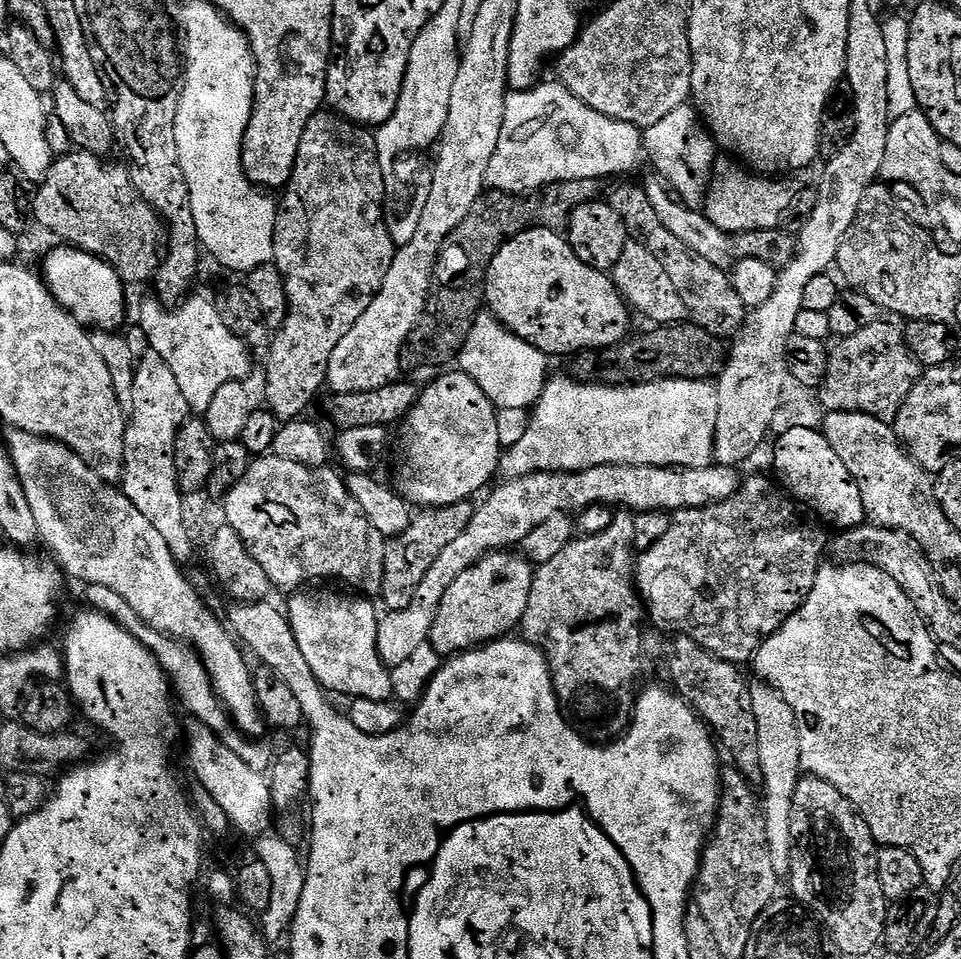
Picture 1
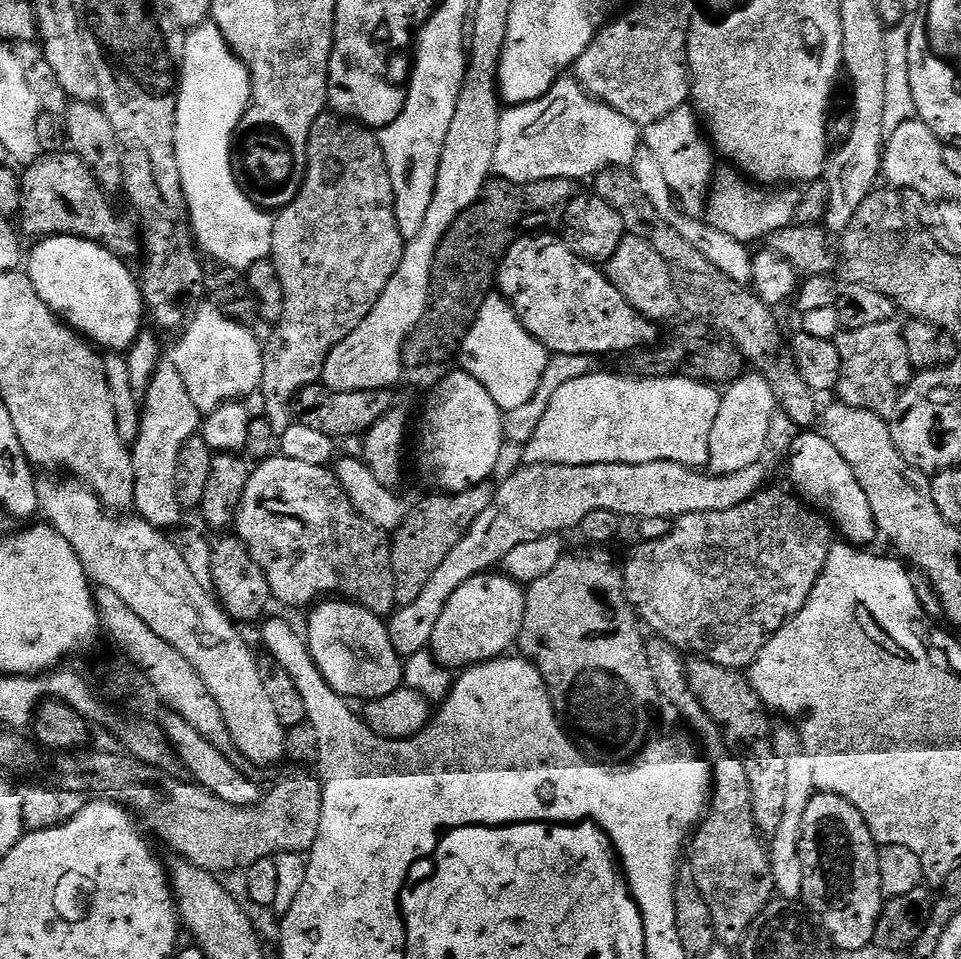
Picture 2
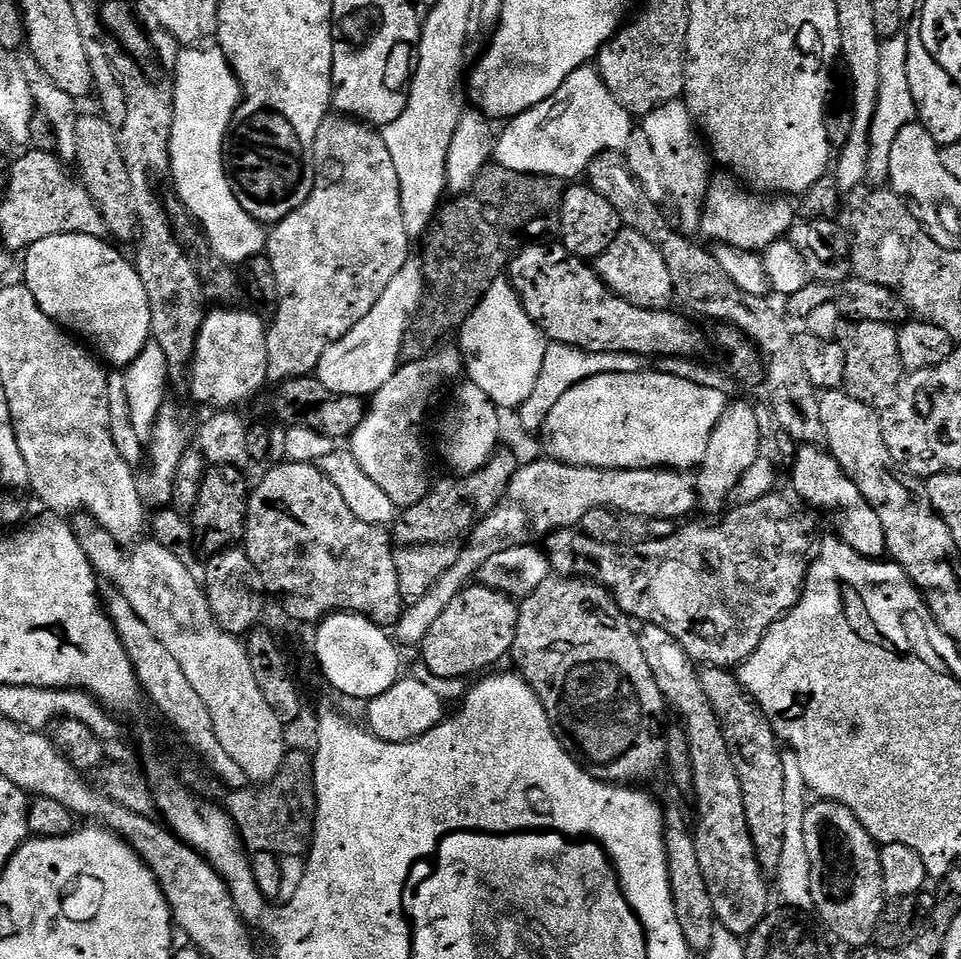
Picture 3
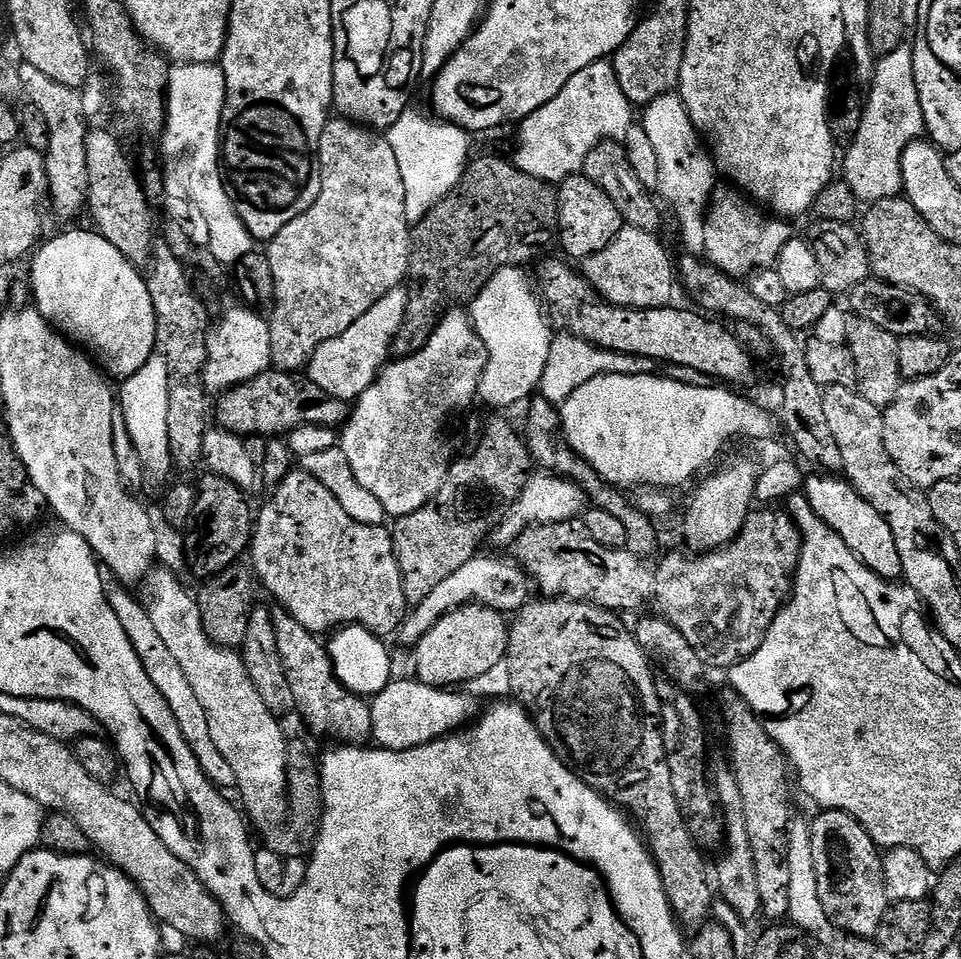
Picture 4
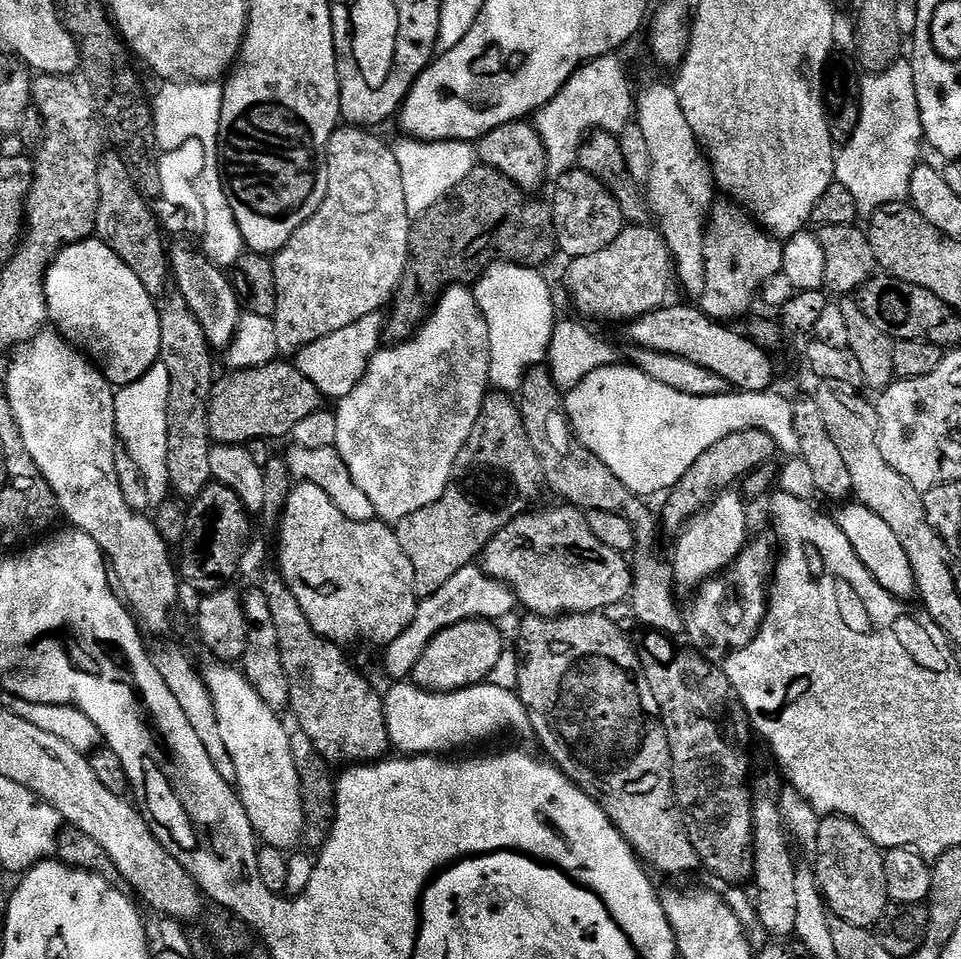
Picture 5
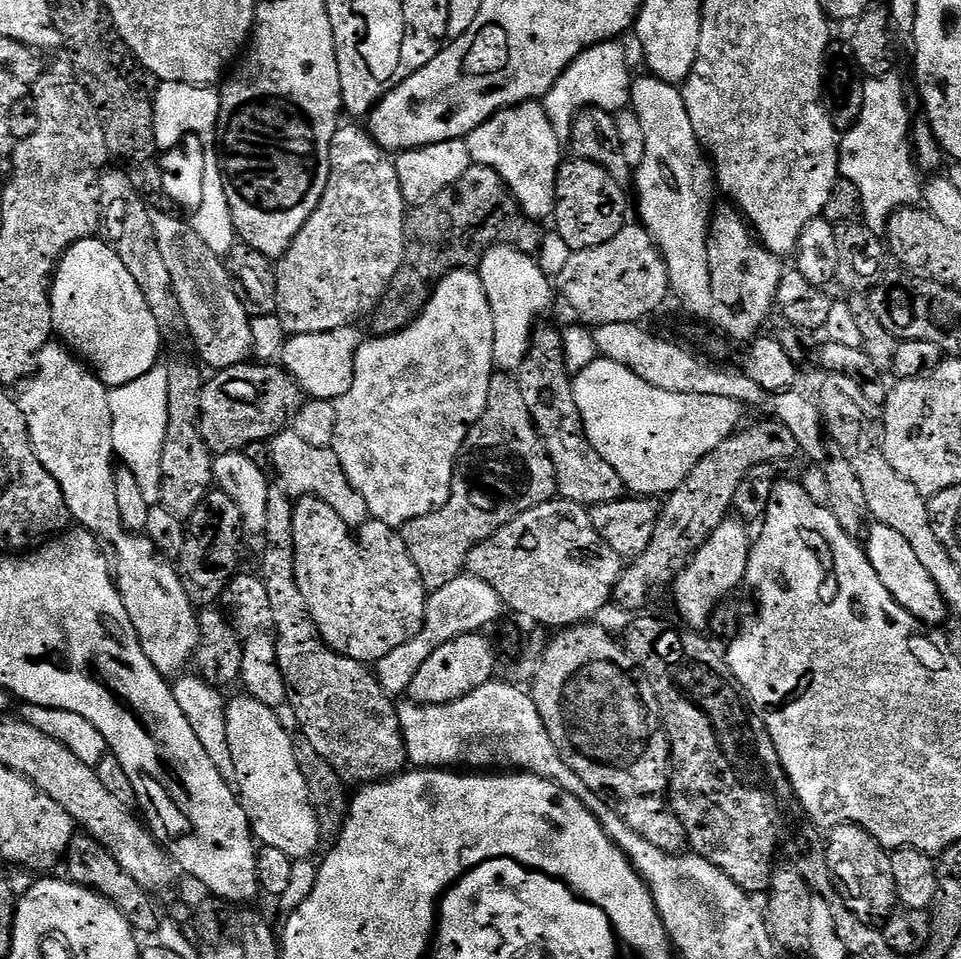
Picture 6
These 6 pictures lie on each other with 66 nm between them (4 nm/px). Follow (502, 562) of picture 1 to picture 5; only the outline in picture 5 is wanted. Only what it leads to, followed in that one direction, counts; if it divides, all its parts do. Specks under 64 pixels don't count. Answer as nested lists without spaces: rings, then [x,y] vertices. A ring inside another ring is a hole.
[[[467,620],[458,626],[442,630],[426,646],[425,653],[414,666],[410,680],[417,688],[425,688],[427,692],[457,692],[475,684],[483,684],[491,677],[494,666],[498,666],[498,658],[506,651],[504,636],[497,625],[490,620]]]

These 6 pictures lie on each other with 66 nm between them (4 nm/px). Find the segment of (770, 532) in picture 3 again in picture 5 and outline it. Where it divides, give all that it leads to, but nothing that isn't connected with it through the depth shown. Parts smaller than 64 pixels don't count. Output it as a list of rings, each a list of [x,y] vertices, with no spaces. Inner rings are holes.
[[[559,506],[549,512],[529,511],[527,514],[512,520],[490,542],[478,557],[479,567],[484,573],[516,594],[519,607],[525,608],[525,613],[534,616],[555,618],[570,616],[577,612],[598,612],[612,610],[615,604],[620,604],[632,595],[634,573],[626,559],[625,553],[610,550],[610,546],[602,546],[598,538],[594,538],[588,525],[588,518],[579,508]],[[760,536],[751,541],[740,551],[740,556],[732,567],[723,574],[707,581],[699,589],[696,601],[692,604],[692,609],[686,612],[686,636],[692,639],[691,647],[700,652],[706,659],[713,662],[723,662],[727,660],[732,652],[742,650],[754,642],[758,630],[768,613],[768,604],[770,601],[770,581],[774,576],[774,569],[778,559],[777,549],[772,549],[772,544],[766,537]]]

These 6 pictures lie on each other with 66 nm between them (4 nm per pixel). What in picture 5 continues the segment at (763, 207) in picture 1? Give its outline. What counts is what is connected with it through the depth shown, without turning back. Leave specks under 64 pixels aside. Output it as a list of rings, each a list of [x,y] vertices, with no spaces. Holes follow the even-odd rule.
[[[716,198],[712,201],[712,211],[704,226],[704,257],[706,258],[706,286],[707,290],[701,297],[700,304],[702,310],[705,314],[712,317],[713,320],[718,320],[721,322],[736,322],[739,316],[744,316],[752,308],[752,303],[757,303],[758,297],[761,295],[764,283],[766,283],[770,278],[781,275],[784,271],[784,244],[781,243],[777,237],[773,236],[772,233],[767,232],[765,228],[760,227],[756,223],[755,219],[750,215],[747,208],[736,203],[735,200],[731,198]]]

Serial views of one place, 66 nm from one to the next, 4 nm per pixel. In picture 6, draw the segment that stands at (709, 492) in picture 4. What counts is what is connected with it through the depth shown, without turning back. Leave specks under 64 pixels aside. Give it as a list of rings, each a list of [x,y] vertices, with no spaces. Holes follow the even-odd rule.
[[[729,518],[721,522],[702,547],[697,548],[692,559],[680,571],[674,581],[676,588],[676,612],[689,624],[689,629],[704,630],[712,620],[716,607],[735,590],[744,584],[744,575],[748,565],[750,551],[750,536],[736,518]]]

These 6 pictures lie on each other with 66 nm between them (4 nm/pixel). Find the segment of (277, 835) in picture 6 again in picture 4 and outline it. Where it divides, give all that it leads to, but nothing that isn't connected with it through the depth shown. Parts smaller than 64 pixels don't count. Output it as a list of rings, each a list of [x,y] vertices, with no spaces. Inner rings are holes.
[[[163,566],[148,573],[146,607],[150,622],[154,622],[154,630],[158,630],[162,642],[182,666],[182,674],[186,674],[194,694],[198,694],[198,702],[202,702],[202,710],[206,710],[210,738],[214,738],[214,746],[234,769],[247,819],[253,825],[283,825],[288,814],[288,740],[280,729],[281,721],[266,710],[266,702],[254,690],[243,655],[223,648],[209,636],[202,622],[199,599],[184,589],[179,578],[175,571]]]

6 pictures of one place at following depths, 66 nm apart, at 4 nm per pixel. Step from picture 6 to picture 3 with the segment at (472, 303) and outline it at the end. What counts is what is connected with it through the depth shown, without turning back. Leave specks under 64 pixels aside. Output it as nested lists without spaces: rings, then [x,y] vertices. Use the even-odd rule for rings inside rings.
[[[456,346],[448,347],[441,347],[424,360],[400,364],[393,377],[371,397],[358,430],[354,430],[354,434],[350,437],[350,450],[354,458],[358,458],[358,466],[366,470],[366,475],[390,497],[390,502],[394,502],[400,510],[422,502],[422,498],[426,498],[426,494],[434,484],[432,468],[428,465],[428,448],[424,445],[424,419],[428,416],[428,407],[431,406],[436,391],[443,384],[450,383],[456,375],[461,375],[460,349]]]

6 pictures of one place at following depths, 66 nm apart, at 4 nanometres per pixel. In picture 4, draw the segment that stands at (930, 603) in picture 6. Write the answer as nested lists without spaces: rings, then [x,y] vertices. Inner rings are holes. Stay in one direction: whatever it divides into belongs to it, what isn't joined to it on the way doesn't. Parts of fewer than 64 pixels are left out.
[[[832,474],[824,477],[809,475],[805,479],[802,495],[810,502],[814,514],[830,526],[850,546],[859,560],[871,572],[878,574],[883,580],[899,581],[902,576],[902,558],[898,558],[898,546],[894,543],[894,534],[890,534],[890,526],[886,526],[886,518],[870,506],[863,498],[852,489],[852,485]]]

